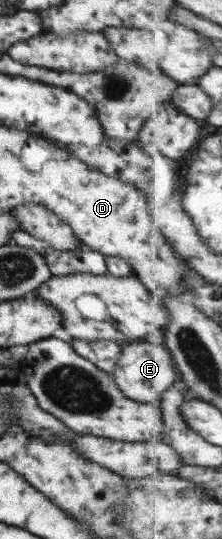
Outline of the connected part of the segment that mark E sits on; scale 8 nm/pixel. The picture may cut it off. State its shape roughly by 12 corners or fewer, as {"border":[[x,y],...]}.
{"border":[[162,340],[122,347],[112,373],[138,403],[160,403],[178,377]]}

